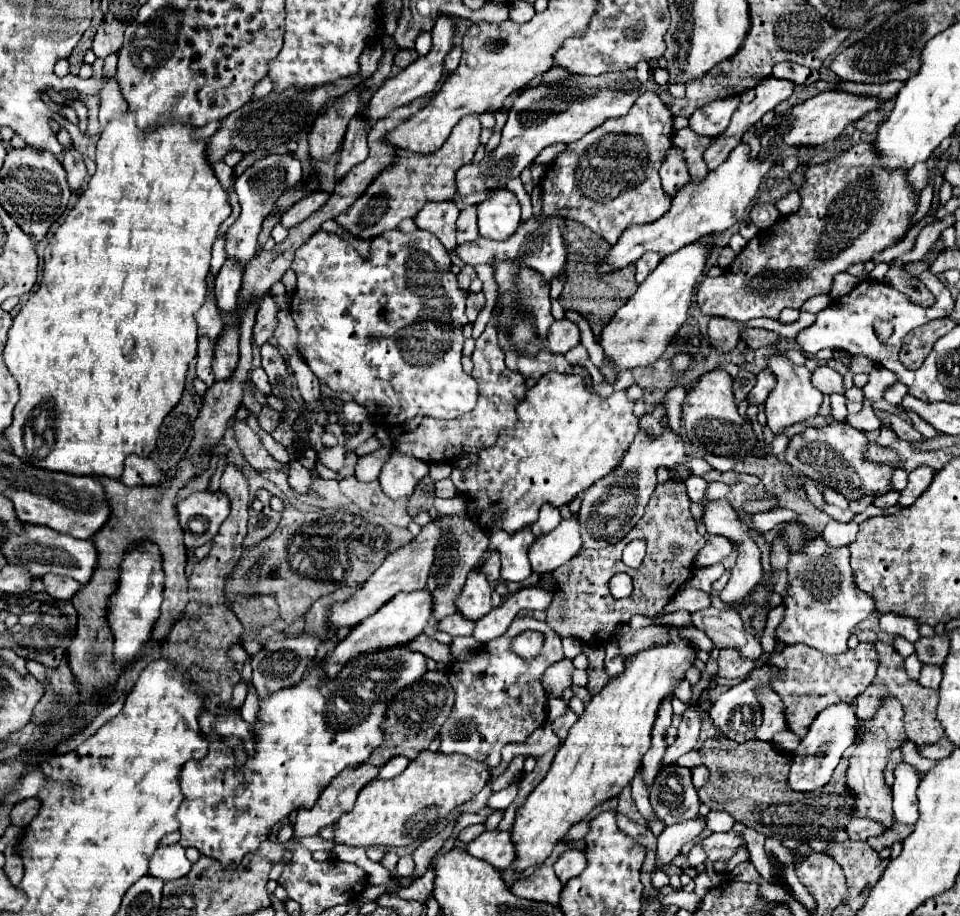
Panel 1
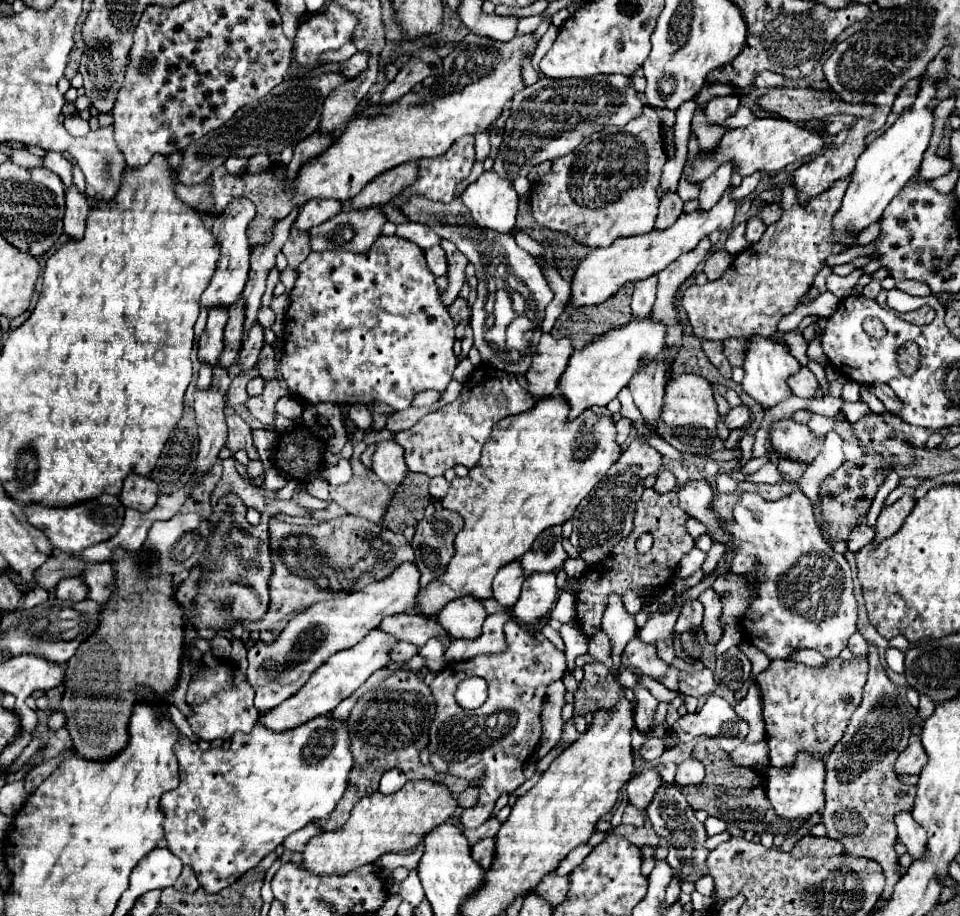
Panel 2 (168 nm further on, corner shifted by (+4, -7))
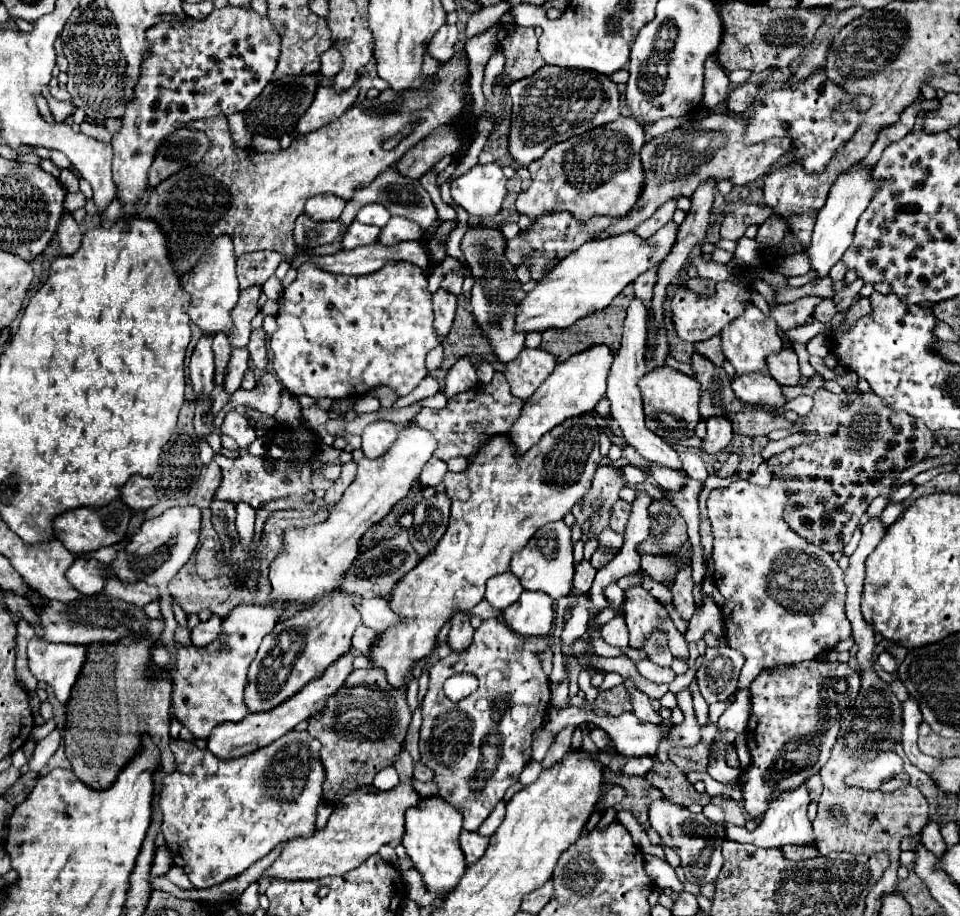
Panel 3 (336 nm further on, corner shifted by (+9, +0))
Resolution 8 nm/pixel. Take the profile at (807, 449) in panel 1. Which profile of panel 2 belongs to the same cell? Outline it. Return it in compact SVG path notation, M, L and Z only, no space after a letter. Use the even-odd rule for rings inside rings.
M786 419L774 425L770 443L780 457L812 463L824 445L824 437L814 435L808 425L798 425L794 419Z

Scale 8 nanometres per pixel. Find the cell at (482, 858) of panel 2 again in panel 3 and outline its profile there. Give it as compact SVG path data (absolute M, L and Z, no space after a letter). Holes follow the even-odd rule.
M463 830L461 838L459 838L459 844L461 844L461 850L463 850L465 862L475 864L485 854L485 850L489 846L489 838L485 838L485 836L477 834L477 832Z

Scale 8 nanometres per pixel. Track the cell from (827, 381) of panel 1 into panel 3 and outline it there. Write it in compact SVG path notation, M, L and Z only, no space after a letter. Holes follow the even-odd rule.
M781 348L779 354L769 354L767 356L767 368L769 368L769 374L781 386L797 386L797 382L801 378L797 354L789 348Z

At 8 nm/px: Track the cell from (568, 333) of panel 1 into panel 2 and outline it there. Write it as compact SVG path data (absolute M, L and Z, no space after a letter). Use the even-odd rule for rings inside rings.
M552 333L542 335L536 355L532 357L532 367L526 373L530 393L534 397L550 397L556 391L558 379L564 373L572 353L574 347L568 339L556 339Z

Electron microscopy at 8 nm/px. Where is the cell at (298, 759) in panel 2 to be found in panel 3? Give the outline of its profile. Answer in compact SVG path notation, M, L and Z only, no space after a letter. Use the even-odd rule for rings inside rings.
M287 732L273 744L255 750L243 758L219 760L207 750L199 750L193 742L171 740L177 770L163 778L159 806L163 810L161 832L173 854L173 864L183 868L195 888L211 888L245 872L253 862L267 856L281 842L311 836L315 832L315 810L321 802L321 786L325 770L319 758L321 742L305 732ZM267 794L299 794L293 802L273 800Z

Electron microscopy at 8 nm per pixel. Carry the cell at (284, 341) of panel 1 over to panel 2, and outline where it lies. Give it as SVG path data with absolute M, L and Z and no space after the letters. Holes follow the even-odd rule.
M262 307L262 309L258 311L258 323L260 323L262 327L272 329L274 321L276 321L276 313L274 313L270 307Z

